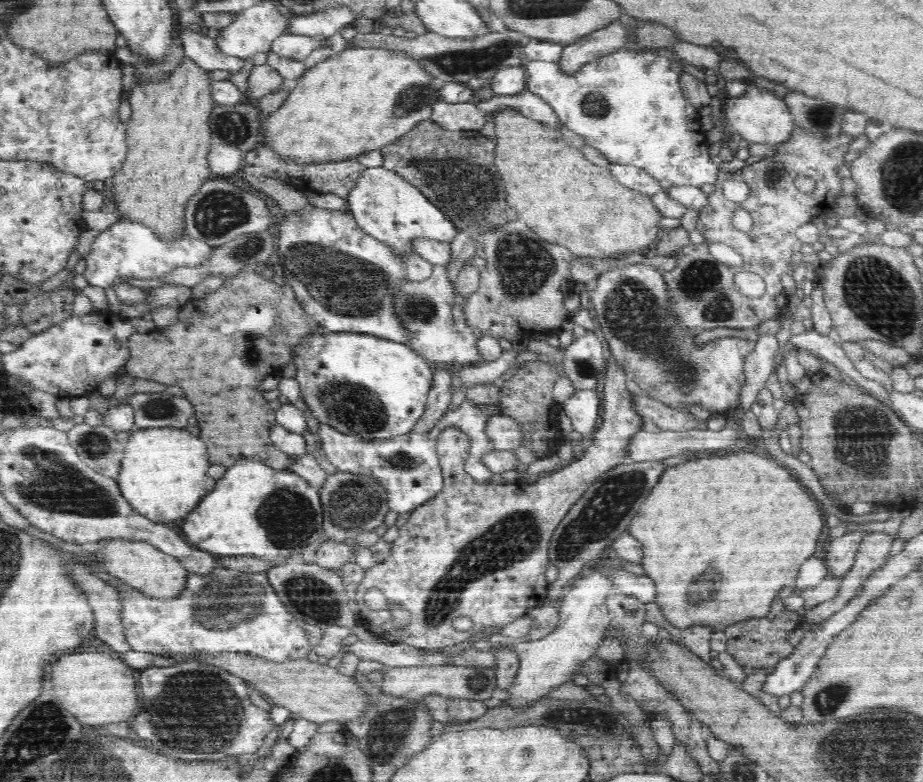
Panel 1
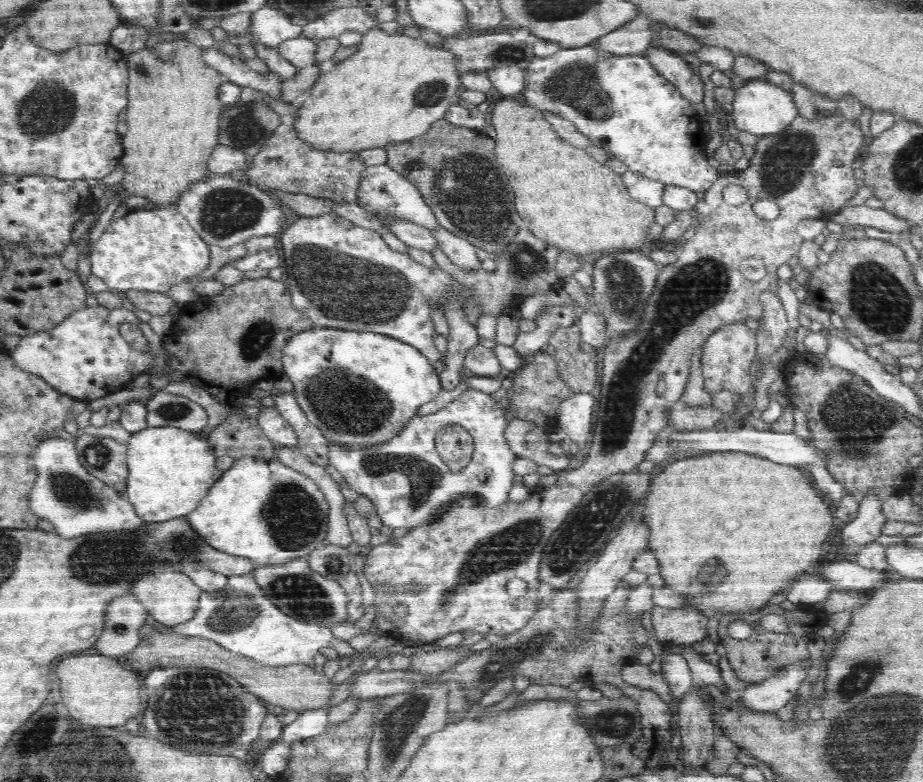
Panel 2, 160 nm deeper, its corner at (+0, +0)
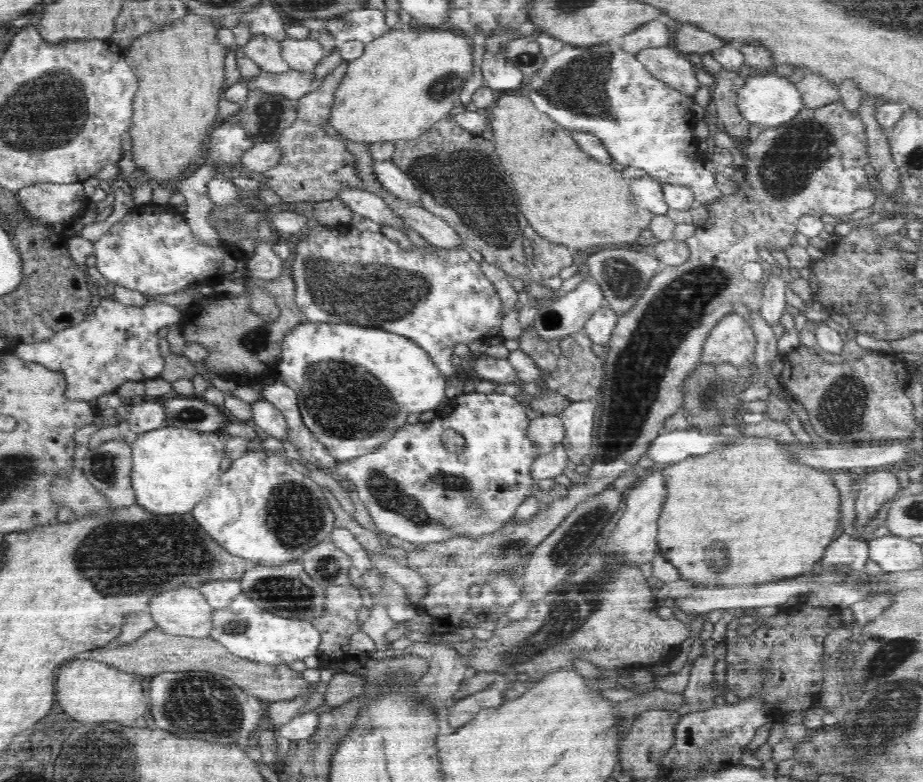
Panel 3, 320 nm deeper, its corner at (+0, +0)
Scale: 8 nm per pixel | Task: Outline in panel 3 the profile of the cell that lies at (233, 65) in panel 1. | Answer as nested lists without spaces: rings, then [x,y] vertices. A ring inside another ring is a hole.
[[[290,69],[282,74],[272,74],[262,71],[254,80],[243,80],[250,89],[262,92],[280,94],[296,103],[306,94],[310,94],[316,87],[318,80],[312,73],[301,73]]]

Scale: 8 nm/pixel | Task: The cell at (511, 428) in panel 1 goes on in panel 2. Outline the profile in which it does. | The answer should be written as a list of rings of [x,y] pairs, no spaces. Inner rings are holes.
[[[508,420],[504,437],[512,453],[529,458],[537,465],[548,466],[556,472],[565,471],[569,465],[570,456],[550,454],[552,439],[548,436],[548,430],[536,427],[532,421]]]

